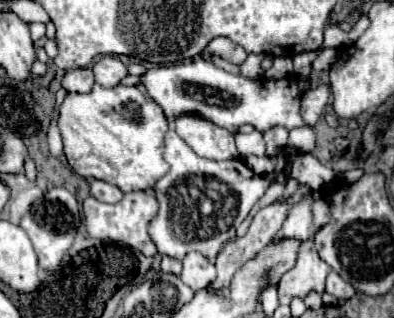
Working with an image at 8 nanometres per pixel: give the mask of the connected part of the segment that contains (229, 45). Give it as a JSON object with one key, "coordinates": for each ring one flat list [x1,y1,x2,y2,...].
{"coordinates":[[217,37,213,39,209,45,207,45,207,51,211,55,219,55,221,59,229,61,229,63,235,63,235,65,241,65,245,59,247,59,247,53,243,51,243,47,235,45,231,39,227,37]]}

